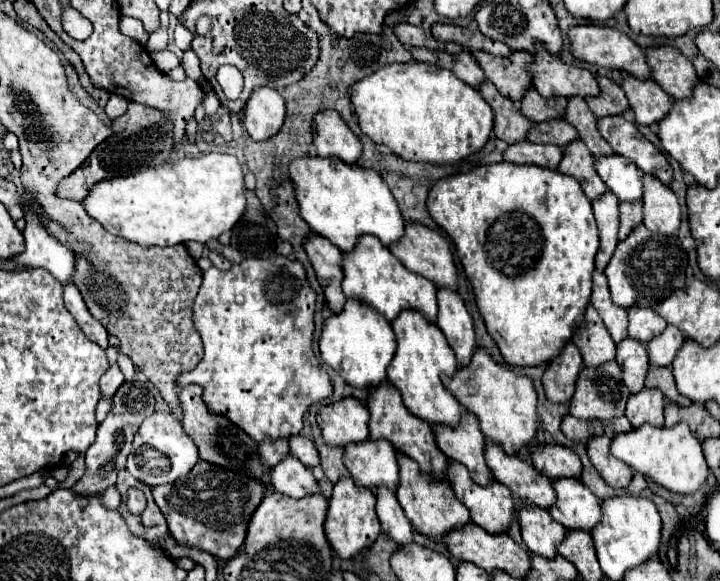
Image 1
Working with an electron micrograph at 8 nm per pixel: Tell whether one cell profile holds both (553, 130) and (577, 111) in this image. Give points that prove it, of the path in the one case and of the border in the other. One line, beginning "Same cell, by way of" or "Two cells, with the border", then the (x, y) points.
Two cells, with the border (564, 118), (566, 119), (566, 121), (568, 121), (568, 123), (570, 123), (570, 125), (573, 125), (578, 130), (579, 138)

